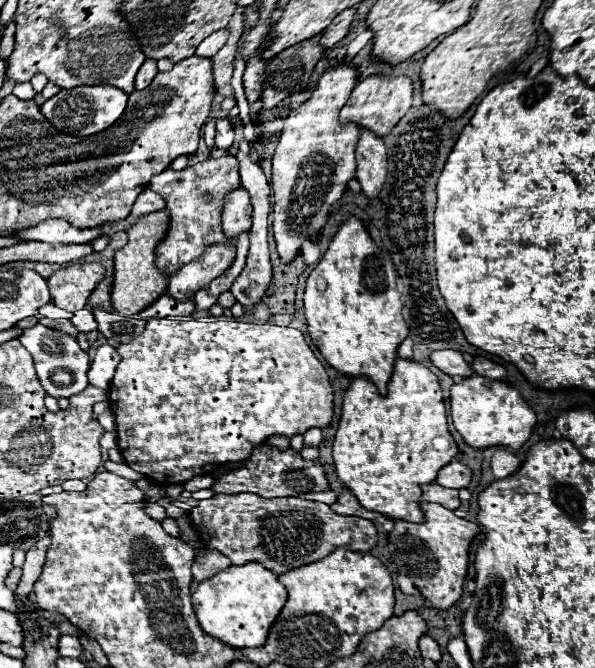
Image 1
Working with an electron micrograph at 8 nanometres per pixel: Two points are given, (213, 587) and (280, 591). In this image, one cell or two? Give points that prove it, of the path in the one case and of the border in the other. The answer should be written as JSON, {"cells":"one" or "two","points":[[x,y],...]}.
{"cells":"one","points":[[225,592]]}

